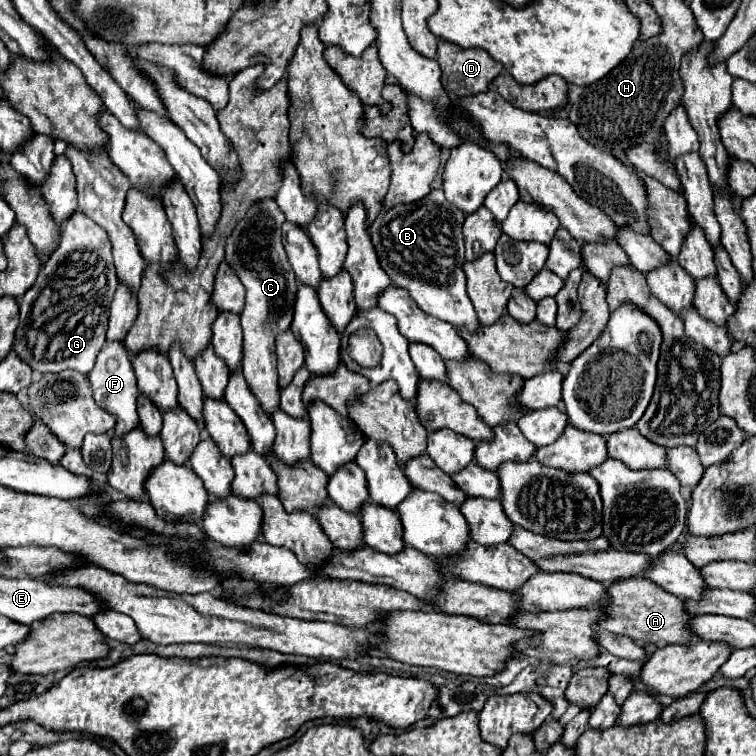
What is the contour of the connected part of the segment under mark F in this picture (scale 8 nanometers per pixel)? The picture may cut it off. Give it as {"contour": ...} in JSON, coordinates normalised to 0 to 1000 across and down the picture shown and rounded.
{"contour":[[[157,450],[157,455],[139,455],[128,471],[128,481],[118,495],[120,511],[123,511],[123,524],[126,532],[142,542],[149,545],[155,550],[155,563],[152,563],[152,574],[160,577],[171,569],[176,569],[184,561],[184,550],[181,550],[181,503],[179,503],[179,492],[171,476],[171,463],[165,460],[163,450]]]}

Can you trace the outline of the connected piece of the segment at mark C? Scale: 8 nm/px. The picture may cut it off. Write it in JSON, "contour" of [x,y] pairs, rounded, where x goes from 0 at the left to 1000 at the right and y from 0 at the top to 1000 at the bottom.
{"contour":[[[343,265],[327,278],[327,286],[311,296],[311,307],[306,307],[300,317],[300,347],[316,365],[319,376],[324,378],[324,407],[319,413],[319,431],[321,431],[321,497],[329,505],[335,521],[345,532],[348,542],[358,548],[369,537],[369,508],[364,492],[364,447],[369,439],[377,439],[388,423],[390,407],[390,389],[393,389],[393,370],[385,360],[385,349],[377,339],[372,323],[372,299],[377,294],[374,278],[364,270],[364,265]]]}

